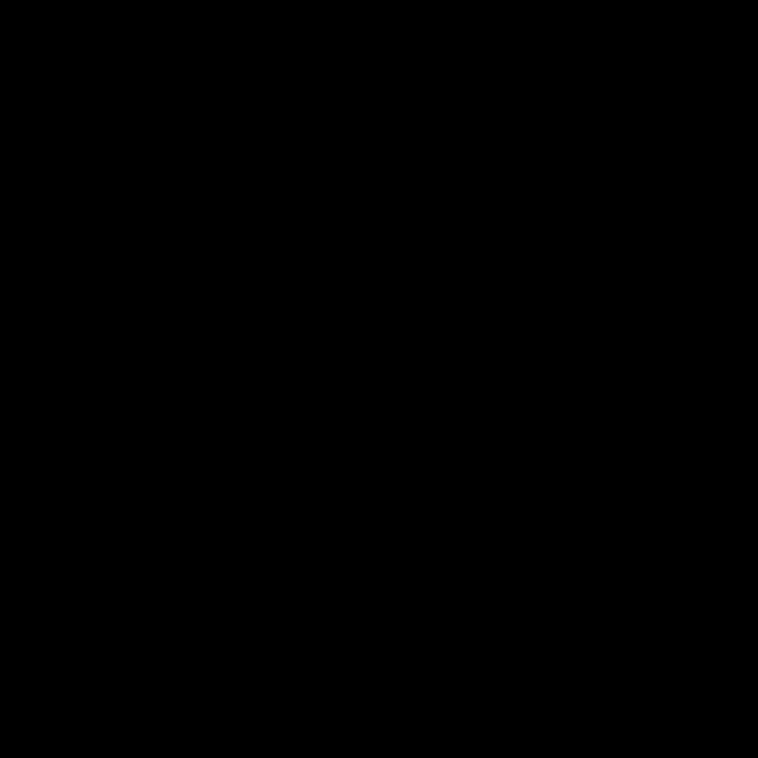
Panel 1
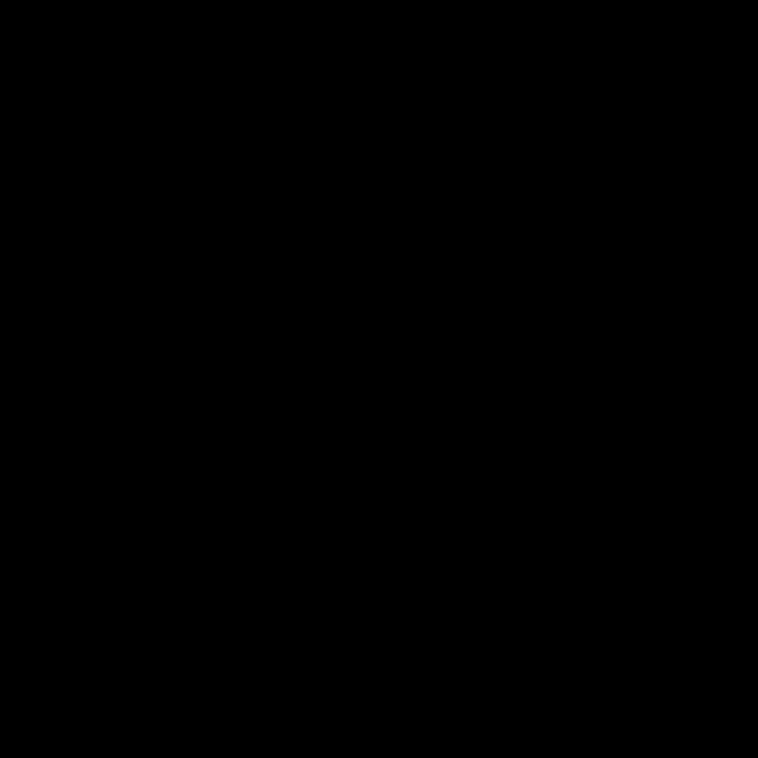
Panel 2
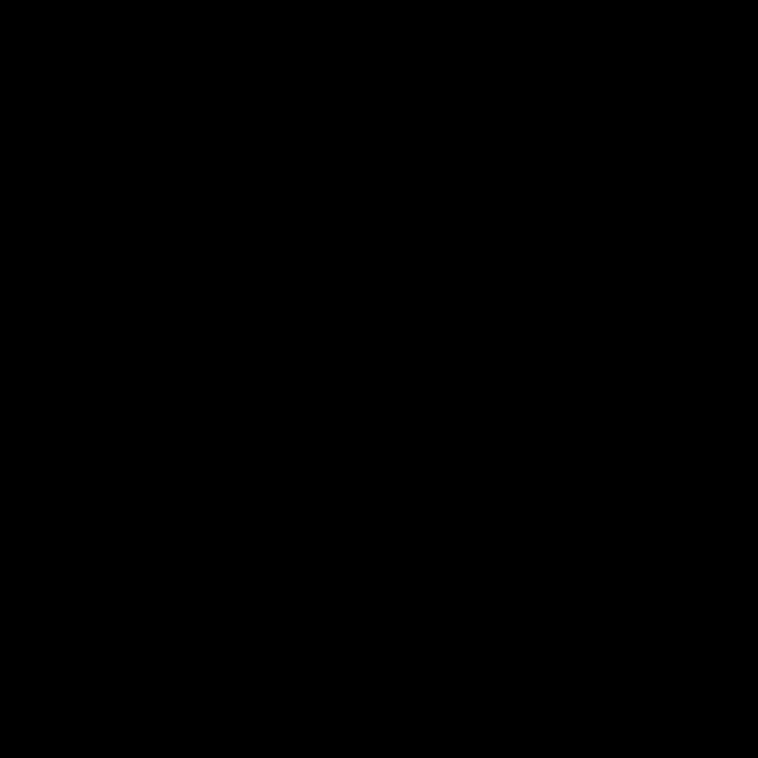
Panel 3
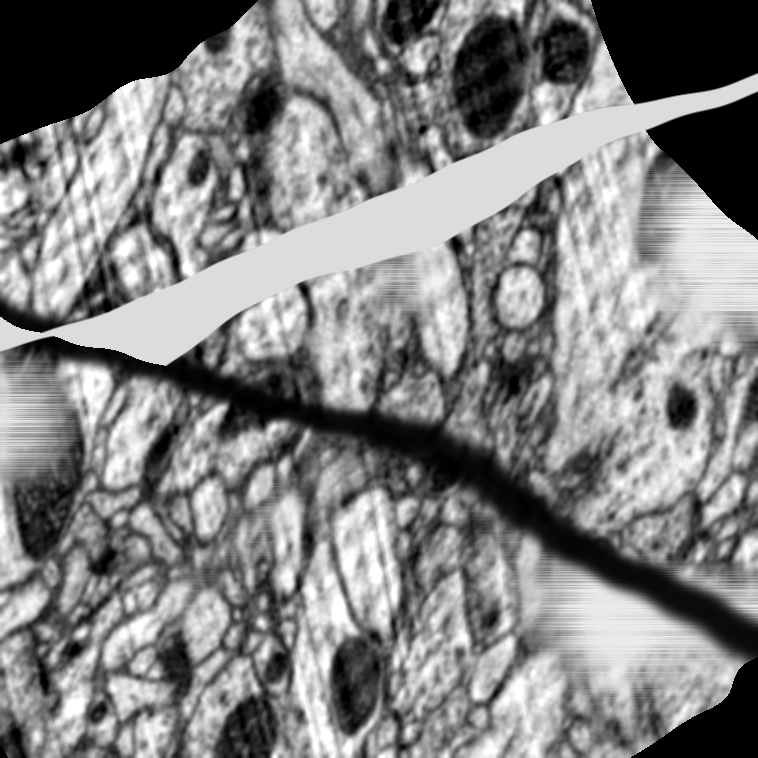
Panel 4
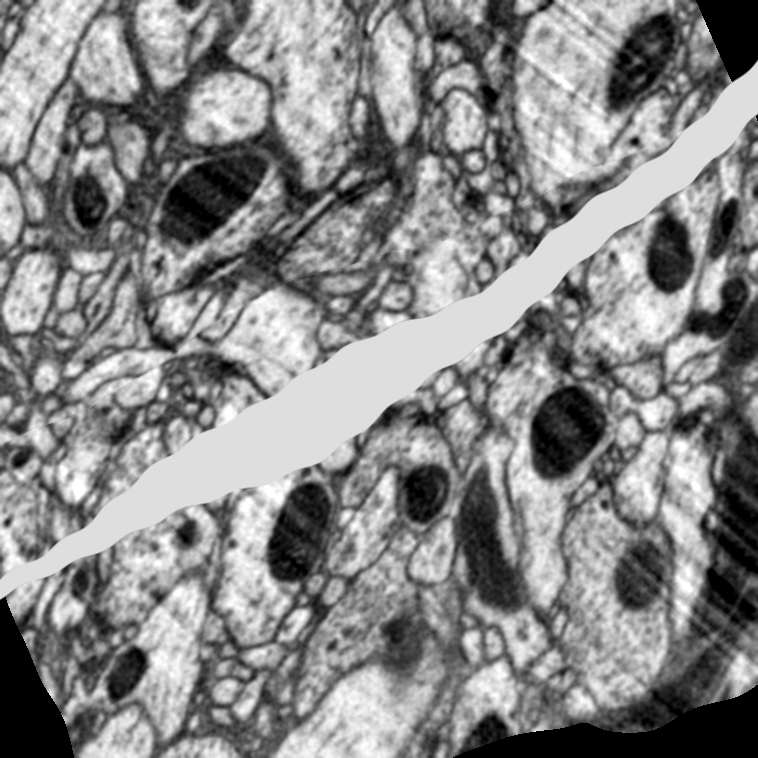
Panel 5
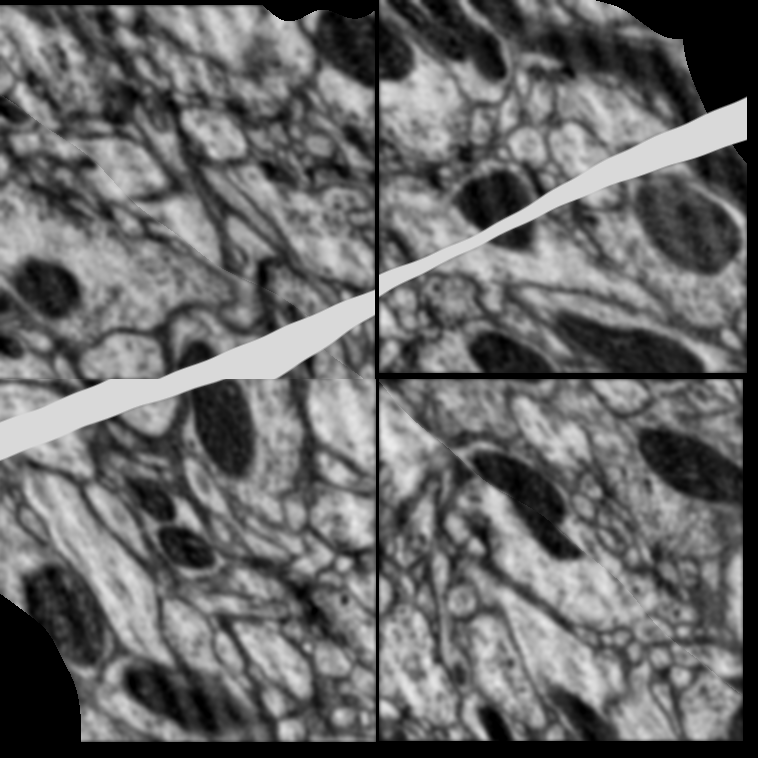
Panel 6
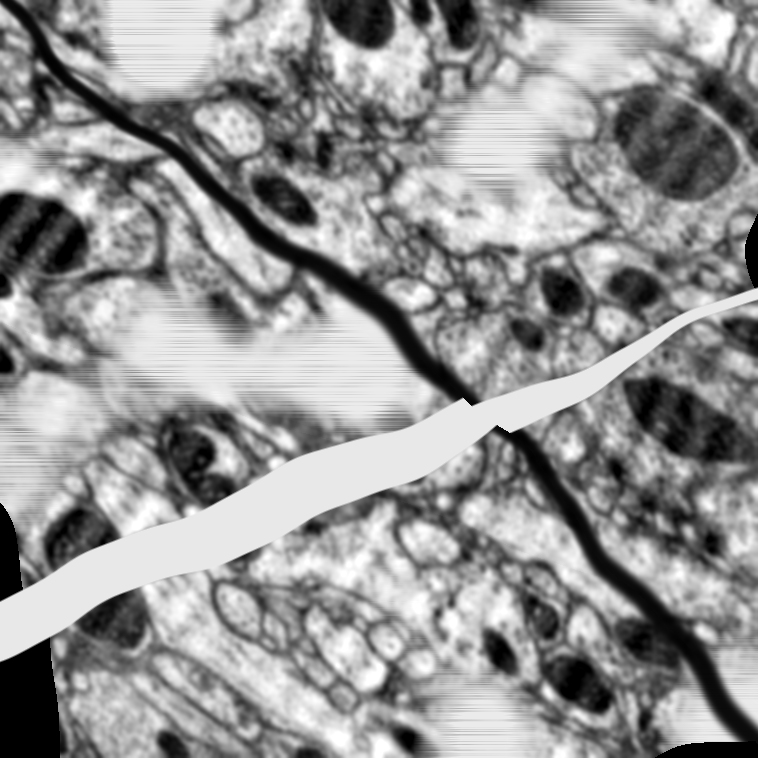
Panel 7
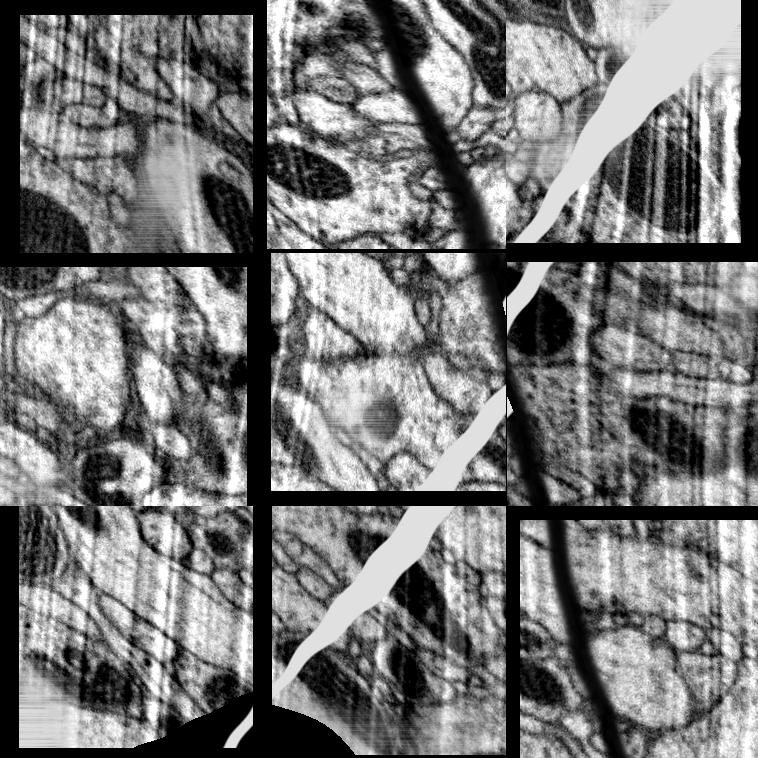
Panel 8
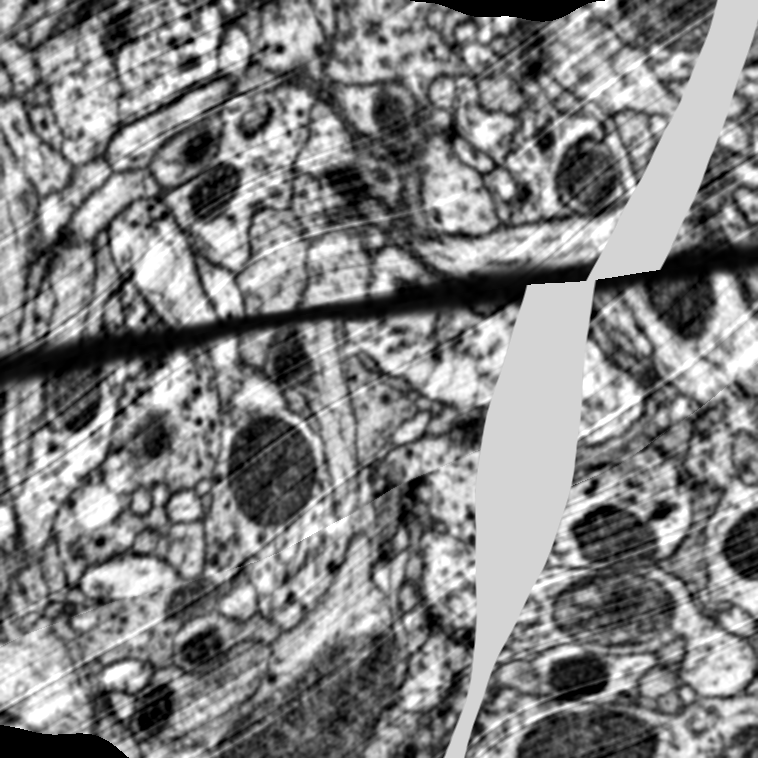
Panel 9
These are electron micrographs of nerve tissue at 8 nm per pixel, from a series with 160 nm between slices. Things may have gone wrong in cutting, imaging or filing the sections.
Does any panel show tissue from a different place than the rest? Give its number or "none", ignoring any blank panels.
9

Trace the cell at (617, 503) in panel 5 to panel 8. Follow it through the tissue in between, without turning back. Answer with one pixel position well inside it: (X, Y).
(537, 117)

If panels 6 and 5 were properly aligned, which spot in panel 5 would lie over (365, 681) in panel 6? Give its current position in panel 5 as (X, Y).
(41, 394)

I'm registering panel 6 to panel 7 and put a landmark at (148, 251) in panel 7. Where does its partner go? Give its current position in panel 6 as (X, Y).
(137, 308)

